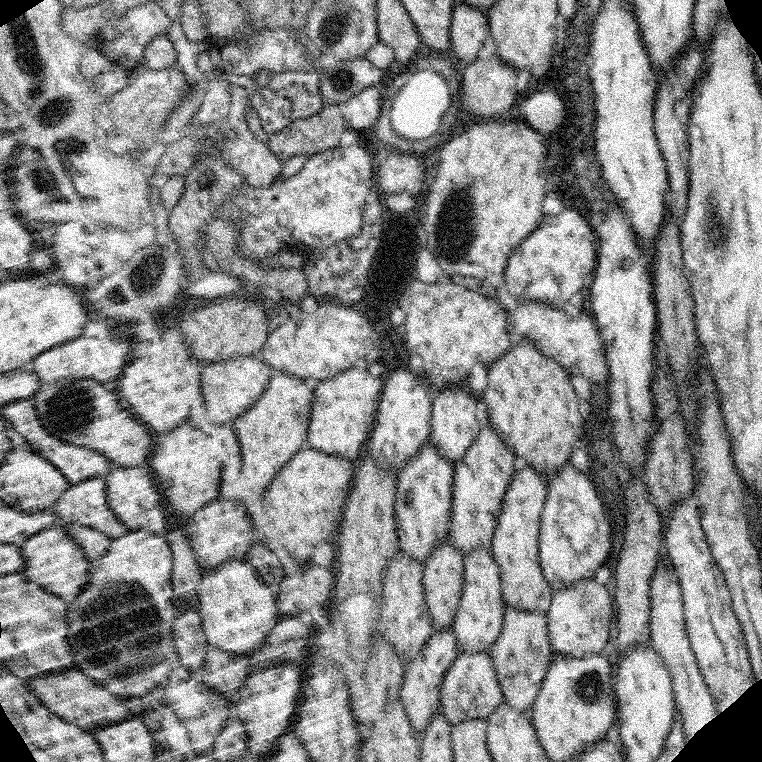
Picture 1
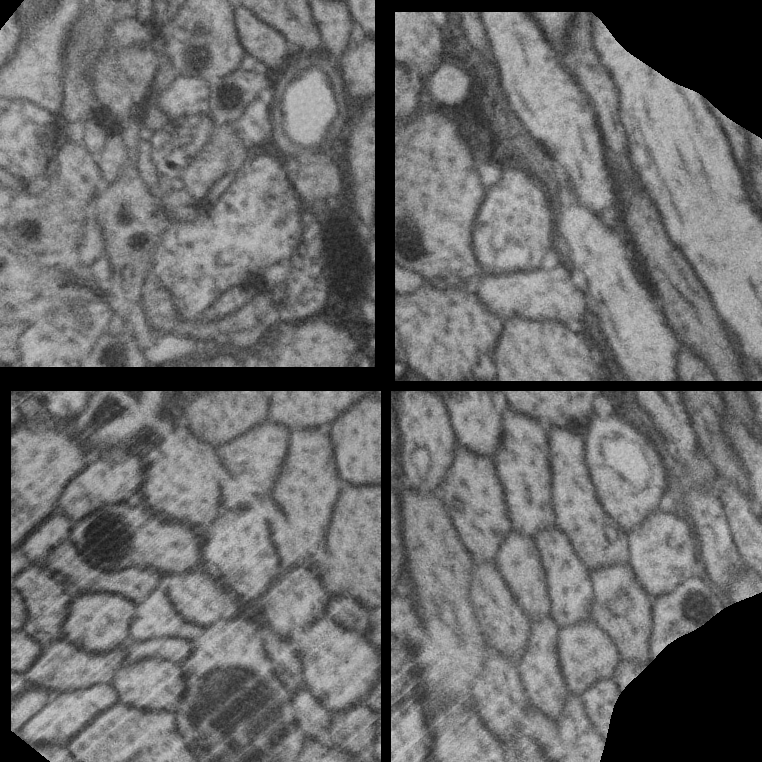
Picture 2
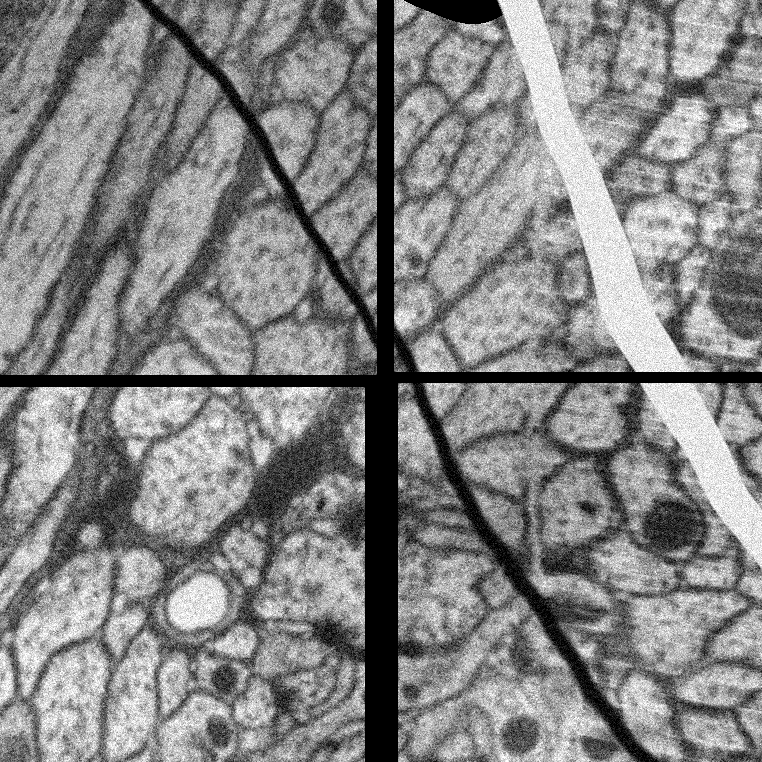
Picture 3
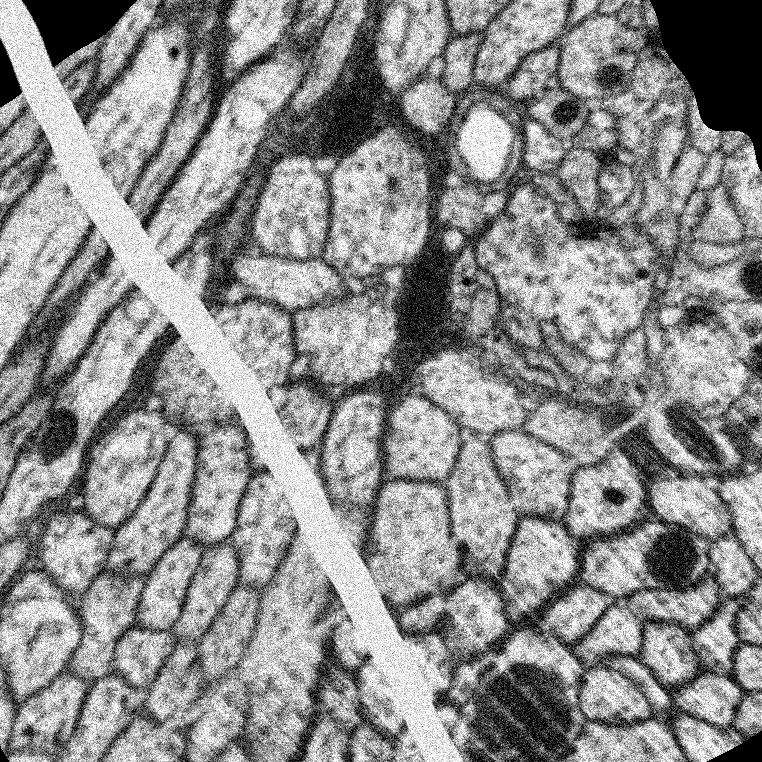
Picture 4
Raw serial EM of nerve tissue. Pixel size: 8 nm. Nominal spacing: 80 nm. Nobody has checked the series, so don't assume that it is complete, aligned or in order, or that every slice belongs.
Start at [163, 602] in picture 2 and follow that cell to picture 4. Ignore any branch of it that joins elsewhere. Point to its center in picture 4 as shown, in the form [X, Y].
[620, 633]

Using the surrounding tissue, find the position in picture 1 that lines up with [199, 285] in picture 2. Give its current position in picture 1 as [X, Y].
[246, 242]

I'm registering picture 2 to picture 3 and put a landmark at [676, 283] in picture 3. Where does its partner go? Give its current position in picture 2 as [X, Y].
[288, 655]

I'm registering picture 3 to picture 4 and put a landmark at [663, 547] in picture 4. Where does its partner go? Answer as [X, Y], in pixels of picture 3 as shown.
[663, 521]

